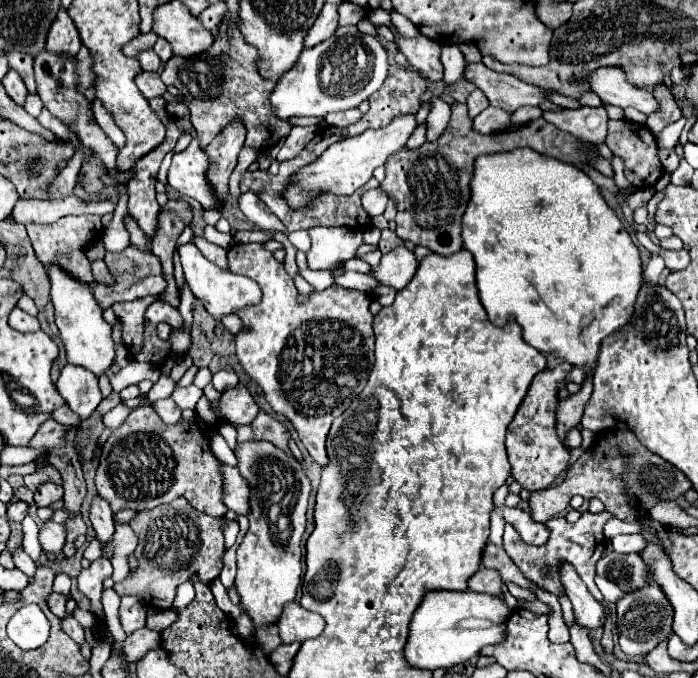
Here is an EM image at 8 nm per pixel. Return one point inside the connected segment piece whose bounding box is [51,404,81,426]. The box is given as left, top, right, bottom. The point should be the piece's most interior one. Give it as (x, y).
(63, 415)

